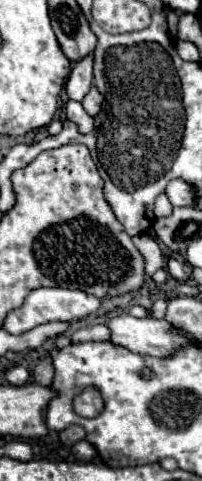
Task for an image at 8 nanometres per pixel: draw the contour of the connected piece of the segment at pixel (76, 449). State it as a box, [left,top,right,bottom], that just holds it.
[72,441,96,461]

